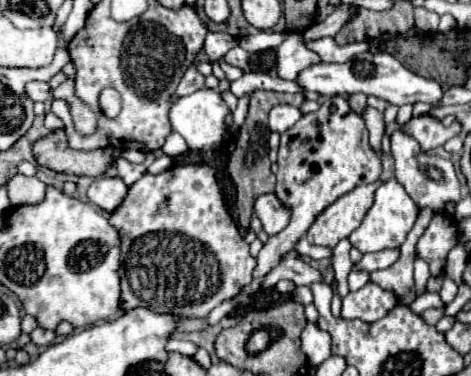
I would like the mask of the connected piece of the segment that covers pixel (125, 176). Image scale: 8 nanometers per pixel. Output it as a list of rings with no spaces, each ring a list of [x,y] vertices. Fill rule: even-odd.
[[[155,150],[153,152],[148,152],[146,154],[145,162],[141,164],[131,164],[131,162],[127,162],[125,158],[119,158],[117,160],[117,170],[119,170],[119,178],[127,184],[127,186],[131,186],[131,184],[135,184],[145,172],[147,172],[149,164],[153,162],[155,155],[163,154],[162,150]]]

